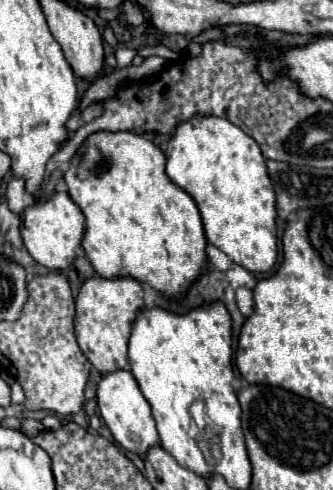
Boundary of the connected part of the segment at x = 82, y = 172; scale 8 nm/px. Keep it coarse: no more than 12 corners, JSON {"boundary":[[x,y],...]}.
{"boundary":[[135,132],[65,174],[99,276],[179,296],[207,262],[193,198]]}

